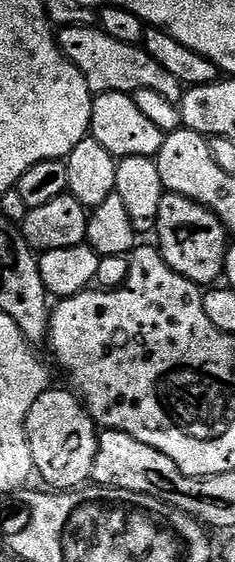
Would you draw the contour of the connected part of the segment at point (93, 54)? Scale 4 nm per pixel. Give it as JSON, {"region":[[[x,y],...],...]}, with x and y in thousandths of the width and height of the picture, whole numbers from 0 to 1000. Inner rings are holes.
{"region":[[[268,48],[243,57],[238,68],[264,98],[294,112],[323,116],[323,123],[340,123],[357,144],[379,151],[400,169],[438,169],[451,162],[528,162],[540,165],[643,162],[647,167],[677,169],[681,174],[711,176],[740,187],[770,185],[783,167],[774,146],[749,137],[732,137],[732,130],[715,130],[715,123],[698,123],[698,116],[681,116],[681,109],[651,105],[600,82],[494,73],[494,66],[460,66],[460,59],[443,59],[417,48]]]}

